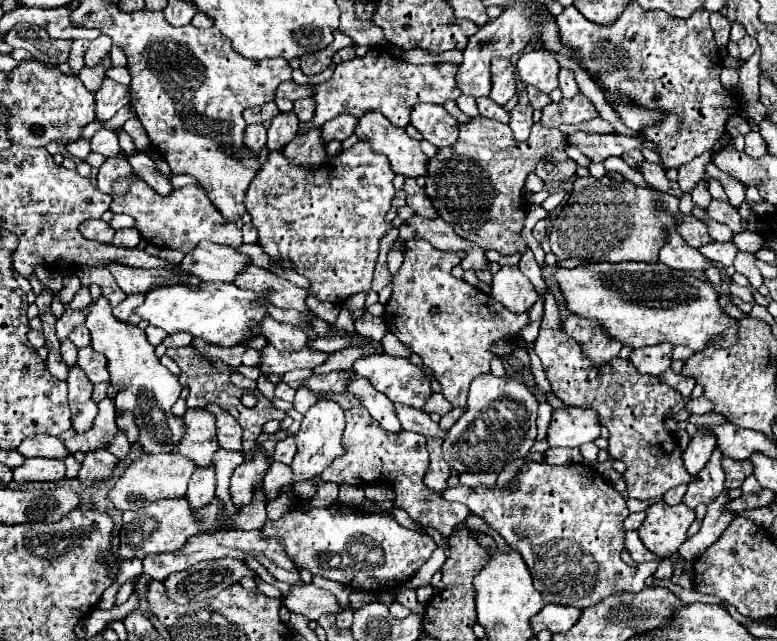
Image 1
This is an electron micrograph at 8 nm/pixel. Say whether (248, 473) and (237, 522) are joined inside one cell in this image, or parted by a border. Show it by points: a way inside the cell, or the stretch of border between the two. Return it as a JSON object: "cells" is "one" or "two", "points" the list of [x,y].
{"cells":"two","points":[[240,509],[244,508],[245,506],[248,506],[251,503],[254,497],[254,488],[252,487],[252,485],[254,483],[262,481]]}

